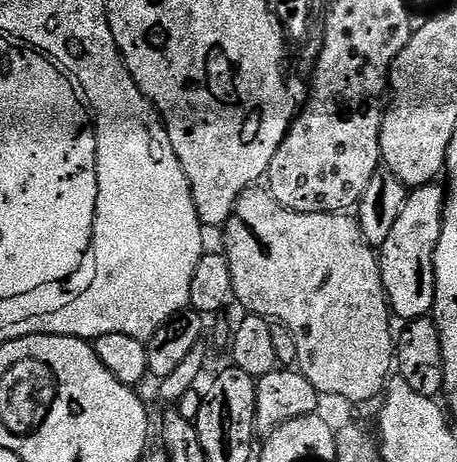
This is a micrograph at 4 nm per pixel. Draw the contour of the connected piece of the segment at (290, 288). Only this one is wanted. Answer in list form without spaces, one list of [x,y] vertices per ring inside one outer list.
[[[255,184],[246,190],[236,200],[234,211],[224,227],[226,233],[226,247],[224,253],[228,264],[232,268],[232,288],[234,302],[243,306],[246,314],[258,314],[261,318],[273,320],[277,325],[287,326],[296,340],[297,369],[318,389],[319,395],[331,394],[334,398],[343,398],[346,402],[370,402],[374,397],[385,391],[395,369],[396,334],[390,331],[392,311],[390,303],[386,301],[384,284],[382,283],[382,268],[379,255],[375,247],[371,246],[364,232],[360,228],[357,217],[349,213],[341,214],[301,214],[286,210],[270,195],[269,189]]]

